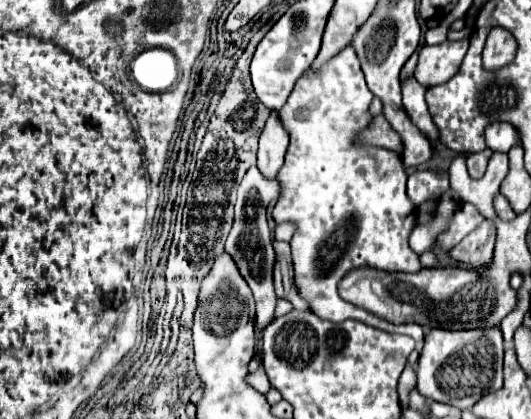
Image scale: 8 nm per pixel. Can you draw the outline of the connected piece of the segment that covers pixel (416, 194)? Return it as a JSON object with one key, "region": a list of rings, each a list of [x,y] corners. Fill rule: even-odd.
{"region":[[[416,170],[408,176],[408,198],[414,206],[420,206],[428,200],[434,200],[450,188],[446,170]]]}

